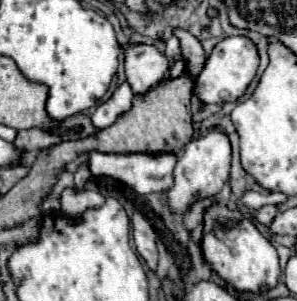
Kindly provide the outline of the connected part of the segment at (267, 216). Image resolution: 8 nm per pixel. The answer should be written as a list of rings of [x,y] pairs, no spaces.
[[[263,206],[263,208],[259,208],[259,212],[257,212],[257,222],[261,222],[261,224],[265,224],[265,226],[269,226],[271,222],[273,222],[273,218],[277,216],[277,206]]]

